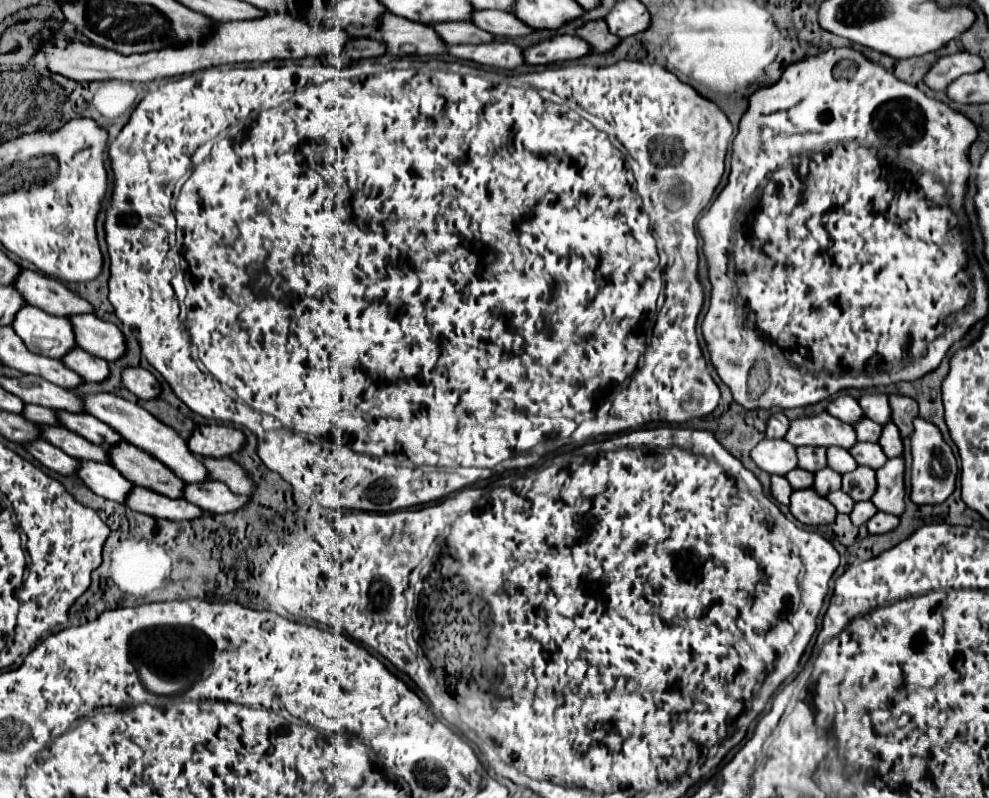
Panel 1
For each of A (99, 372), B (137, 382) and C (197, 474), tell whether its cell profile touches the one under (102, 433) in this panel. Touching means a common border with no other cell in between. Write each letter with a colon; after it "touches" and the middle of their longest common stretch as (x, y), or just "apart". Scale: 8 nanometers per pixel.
A: apart
B: apart
C: touches (106, 424)

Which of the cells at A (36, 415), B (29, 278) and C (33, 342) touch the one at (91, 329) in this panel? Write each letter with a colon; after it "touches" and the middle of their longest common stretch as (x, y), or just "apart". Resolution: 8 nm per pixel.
A: apart
B: touches (81, 314)
C: touches (73, 331)

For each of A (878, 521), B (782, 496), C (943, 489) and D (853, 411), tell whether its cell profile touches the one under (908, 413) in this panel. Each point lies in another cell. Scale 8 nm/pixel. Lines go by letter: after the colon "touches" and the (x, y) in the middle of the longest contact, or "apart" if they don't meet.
A: apart
B: apart
C: touches (913, 425)
D: apart

